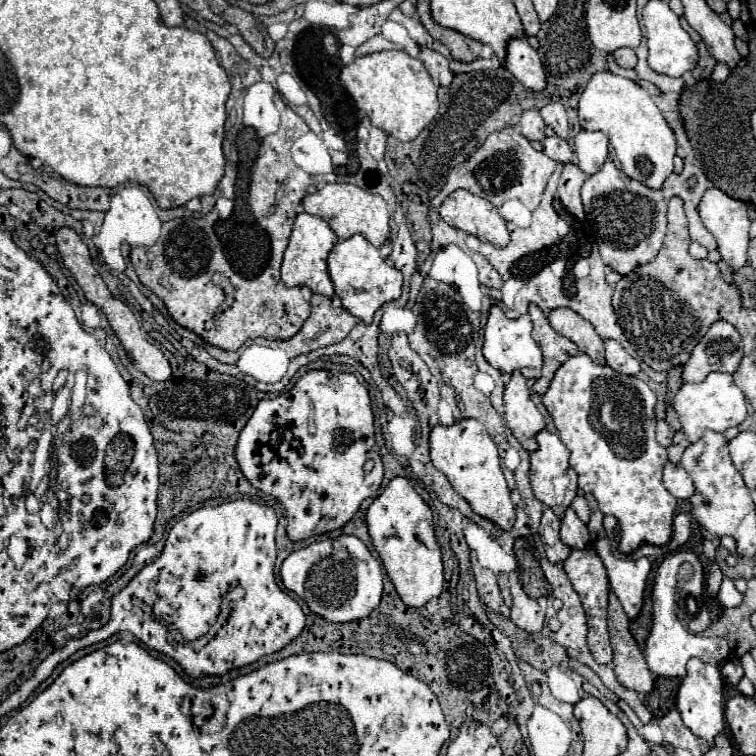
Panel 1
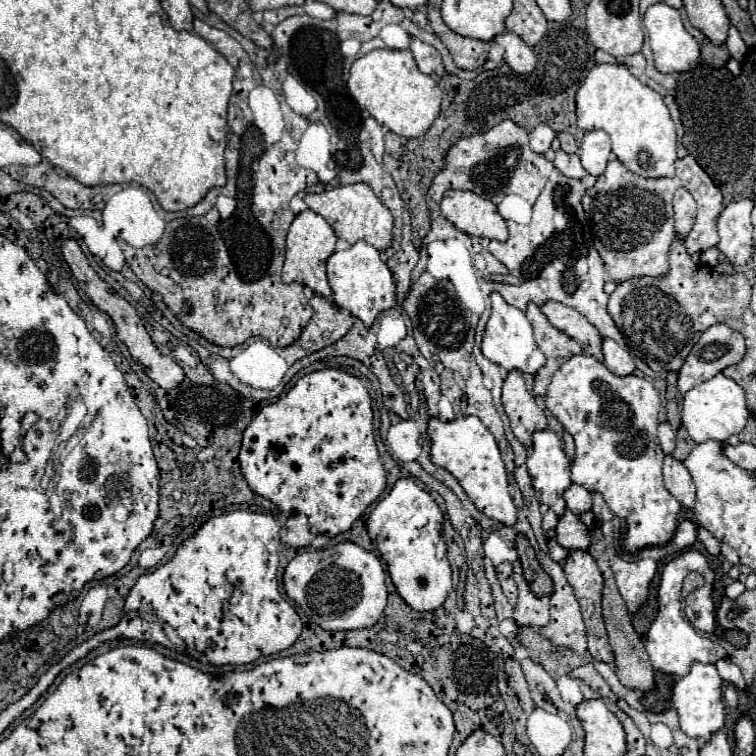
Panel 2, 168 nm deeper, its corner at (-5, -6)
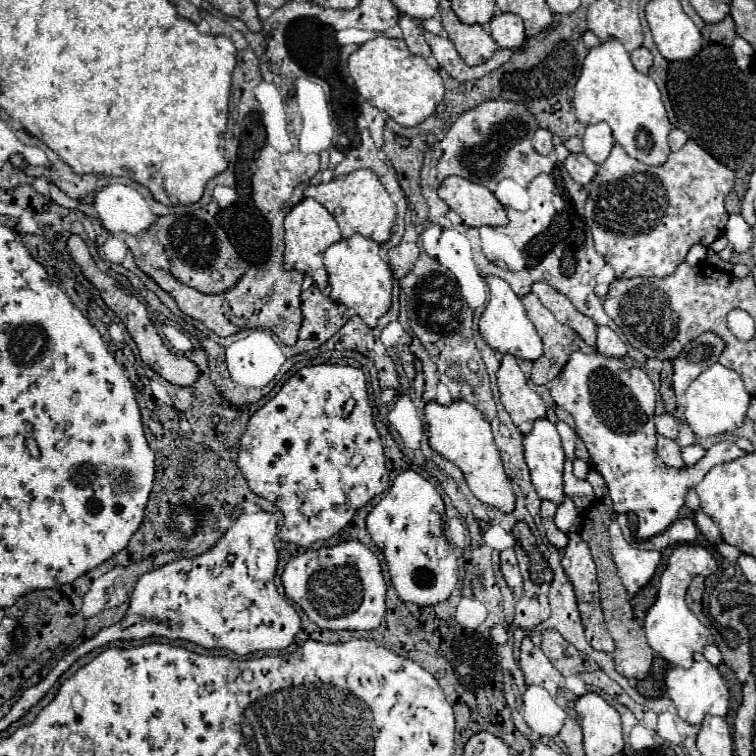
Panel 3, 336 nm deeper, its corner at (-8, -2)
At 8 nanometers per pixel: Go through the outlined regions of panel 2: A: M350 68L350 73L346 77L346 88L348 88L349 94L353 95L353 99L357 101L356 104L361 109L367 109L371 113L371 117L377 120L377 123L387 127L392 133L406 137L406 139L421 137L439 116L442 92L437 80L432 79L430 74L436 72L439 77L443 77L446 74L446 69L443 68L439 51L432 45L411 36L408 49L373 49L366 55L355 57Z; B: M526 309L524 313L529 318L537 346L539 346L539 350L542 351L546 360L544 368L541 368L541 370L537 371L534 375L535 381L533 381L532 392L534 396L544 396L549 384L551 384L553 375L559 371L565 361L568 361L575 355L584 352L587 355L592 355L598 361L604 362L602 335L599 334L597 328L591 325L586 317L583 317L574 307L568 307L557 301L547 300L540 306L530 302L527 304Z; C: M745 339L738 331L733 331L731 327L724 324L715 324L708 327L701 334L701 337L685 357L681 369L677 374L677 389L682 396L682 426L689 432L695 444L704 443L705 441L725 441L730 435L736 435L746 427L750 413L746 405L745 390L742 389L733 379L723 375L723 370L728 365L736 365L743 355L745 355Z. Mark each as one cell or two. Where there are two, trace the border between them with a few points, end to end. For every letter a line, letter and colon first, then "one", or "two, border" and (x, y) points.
A: two, border (409, 47), (416, 66), (422, 72), (429, 75)
B: two, border (540, 306), (544, 316), (554, 326), (570, 336), (583, 351)
C: two, border (722, 372), (717, 372), (682, 394)

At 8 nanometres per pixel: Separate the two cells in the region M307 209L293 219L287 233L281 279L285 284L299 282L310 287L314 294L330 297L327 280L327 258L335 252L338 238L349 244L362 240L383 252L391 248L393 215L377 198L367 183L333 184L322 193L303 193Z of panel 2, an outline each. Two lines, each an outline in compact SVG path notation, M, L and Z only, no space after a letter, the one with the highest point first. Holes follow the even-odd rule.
M367 183L333 184L322 193L303 193L302 197L307 203L307 208L319 213L331 225L338 238L344 239L349 244L355 244L359 240L366 241L381 252L391 248L393 215Z
M312 209L301 211L293 219L287 233L281 279L285 284L299 282L310 287L314 294L330 297L332 290L327 280L327 258L335 252L338 237L333 228Z

